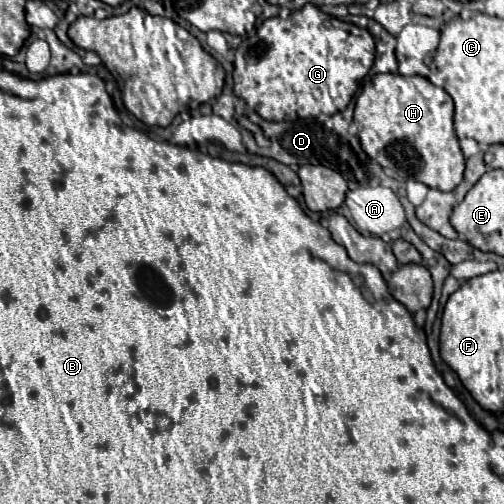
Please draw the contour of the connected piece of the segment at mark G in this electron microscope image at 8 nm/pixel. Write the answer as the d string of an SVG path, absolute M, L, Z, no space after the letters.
M307 3L301 11L291 13L287 19L281 17L265 19L257 29L257 41L251 43L251 49L247 49L247 53L243 53L243 43L235 49L233 91L267 121L309 119L317 117L319 113L333 115L349 105L361 79L369 73L373 59L375 59L375 41L367 29L331 17L321 9L317 9L315 5Z

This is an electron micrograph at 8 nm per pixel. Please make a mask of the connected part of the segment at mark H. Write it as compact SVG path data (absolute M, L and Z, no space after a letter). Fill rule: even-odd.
M399 73L375 75L369 83L363 85L363 91L357 97L353 121L359 129L357 135L363 151L371 159L375 159L383 169L391 169L397 179L405 179L405 181L415 179L439 191L451 191L463 181L465 157L461 153L459 139L453 129L453 101L443 89L435 87L429 79L419 75L407 79Z

